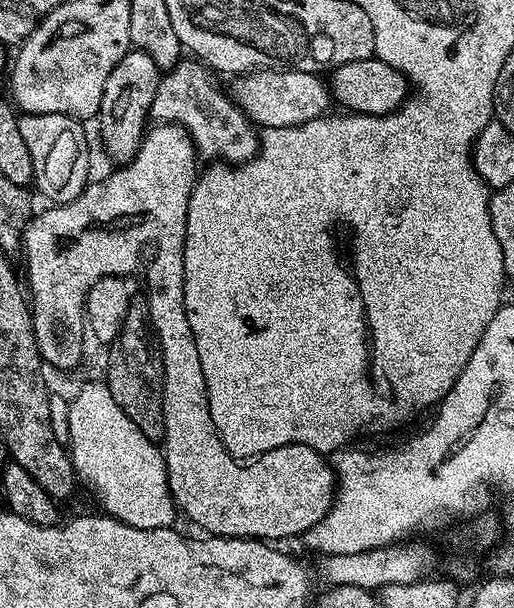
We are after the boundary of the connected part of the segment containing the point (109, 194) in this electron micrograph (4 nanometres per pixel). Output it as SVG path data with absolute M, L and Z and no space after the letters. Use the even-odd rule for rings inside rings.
M156 123L154 126L148 127L143 141L141 142L141 146L137 150L137 154L134 158L127 164L116 167L115 172L111 172L108 174L104 180L99 180L96 182L88 183L87 187L84 188L83 193L79 195L76 200L70 200L68 204L56 204L54 206L47 206L47 209L44 210L43 213L32 215L28 226L27 231L23 234L23 243L21 245L22 255L27 255L27 280L25 276L25 284L29 289L29 307L31 309L31 325L33 326L33 334L35 335L35 341L37 342L37 350L39 351L39 356L43 359L44 365L50 366L51 364L55 368L60 368L61 371L67 372L70 368L75 368L79 363L83 360L83 332L85 336L85 313L87 310L87 295L89 294L89 290L93 287L94 284L102 278L102 276L122 276L124 278L131 278L131 275L134 274L135 268L139 268L143 264L143 251L146 250L150 244L155 244L155 253L151 256L151 261L147 264L147 293L145 293L145 299L147 302L147 312L151 316L151 327L155 330L155 339L159 341L159 351L163 353L163 409L165 410L165 434L163 435L163 439L161 441L161 447L163 447L163 452L161 451L161 460L165 465L165 488L169 493L174 507L178 509L180 513L184 512L185 515L188 516L189 519L192 520L193 523L196 524L196 529L202 530L204 533L213 535L213 536L232 536L233 538L241 538L242 540L261 540L264 542L279 542L275 540L287 540L290 536L295 536L295 538L302 537L304 532L308 532L313 526L317 526L317 522L321 522L321 518L325 518L325 514L329 514L329 510L331 509L332 504L335 503L335 493L337 491L337 477L335 475L335 469L329 463L328 457L324 455L322 452L318 452L317 450L313 450L309 446L305 446L304 444L286 444L285 446L281 446L277 450L269 450L264 454L261 458L251 458L246 462L240 462L236 457L229 451L224 445L223 440L219 437L219 431L217 430L217 426L215 425L215 419L213 418L213 414L211 413L211 399L207 397L207 387L205 386L205 370L201 370L201 354L197 354L197 342L195 341L195 335L193 334L193 330L189 326L189 318L185 314L185 298L183 297L183 251L185 250L185 226L187 225L187 215L189 214L189 198L191 197L191 192L195 188L195 181L197 179L197 168L195 172L195 160L197 161L197 153L195 150L195 143L192 142L190 134L184 130L183 127L179 124L161 124Z

